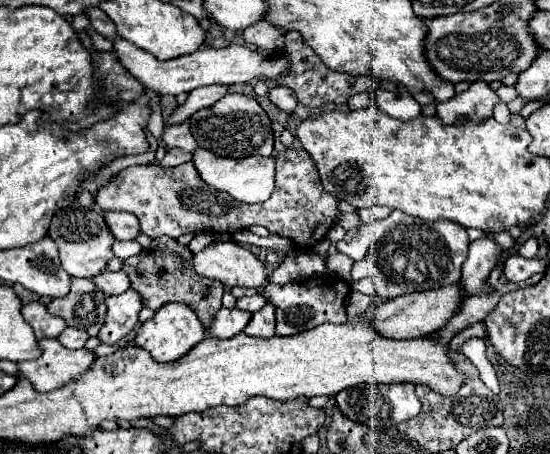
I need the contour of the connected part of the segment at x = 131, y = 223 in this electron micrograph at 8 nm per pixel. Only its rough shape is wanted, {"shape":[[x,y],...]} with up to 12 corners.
{"shape":[[104,212],[116,240],[136,240],[140,220],[130,212]]}

